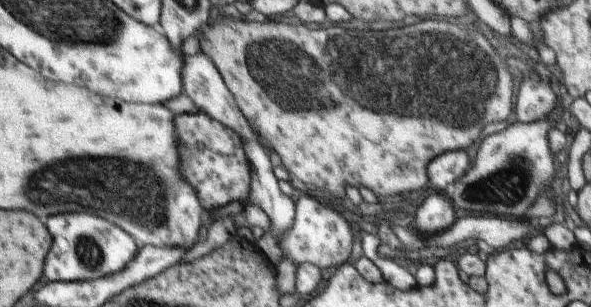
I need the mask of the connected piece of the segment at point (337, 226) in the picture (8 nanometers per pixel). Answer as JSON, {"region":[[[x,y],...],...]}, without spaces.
{"region":[[[302,195],[295,203],[295,219],[285,236],[281,237],[279,247],[282,258],[289,258],[298,266],[304,263],[318,268],[338,267],[351,257],[353,234],[350,225],[334,209],[322,205],[314,195]]]}

